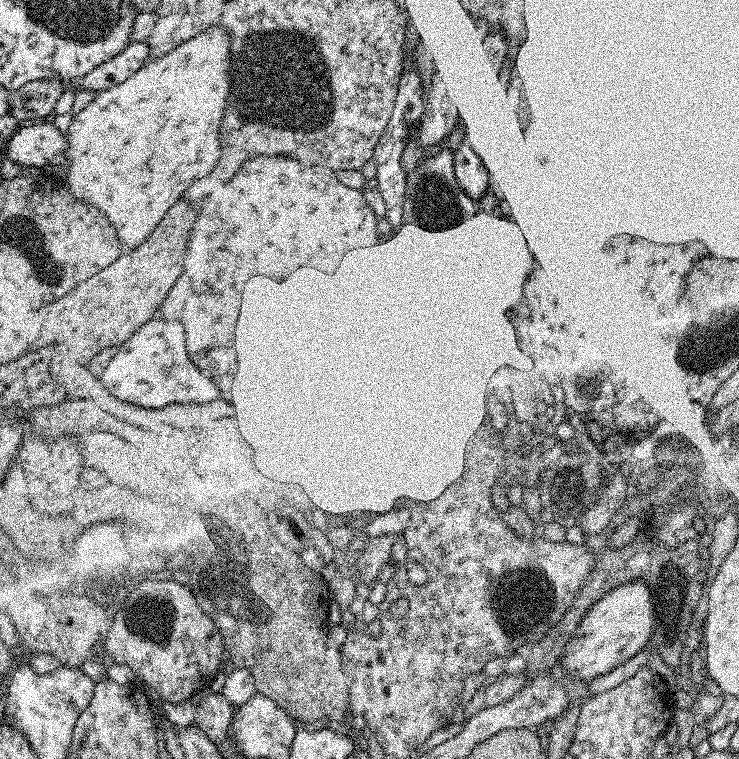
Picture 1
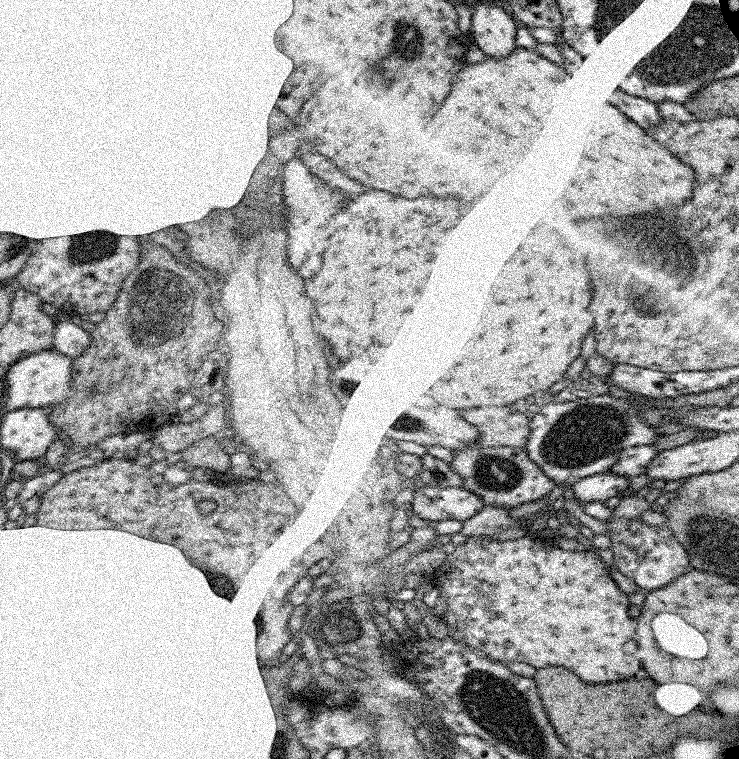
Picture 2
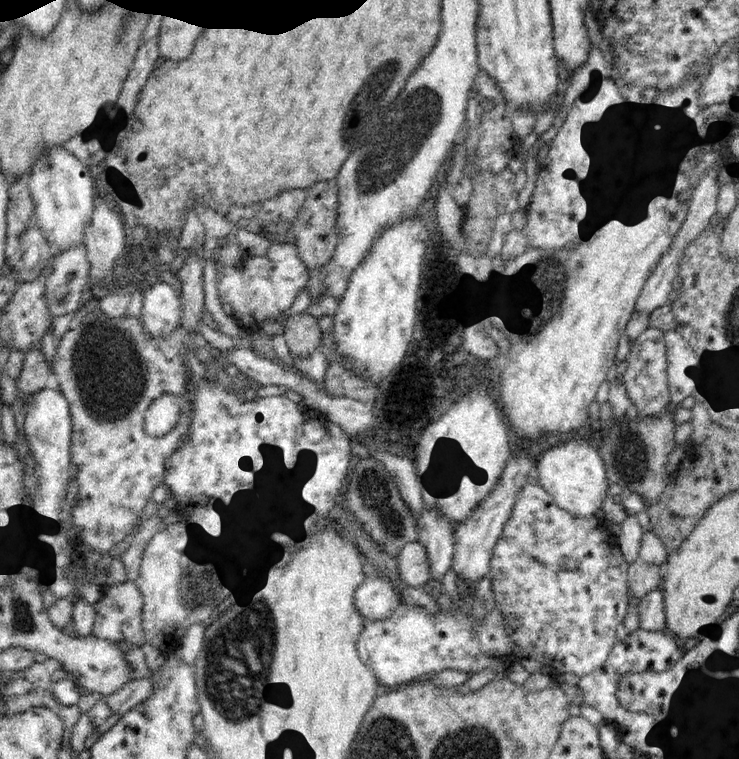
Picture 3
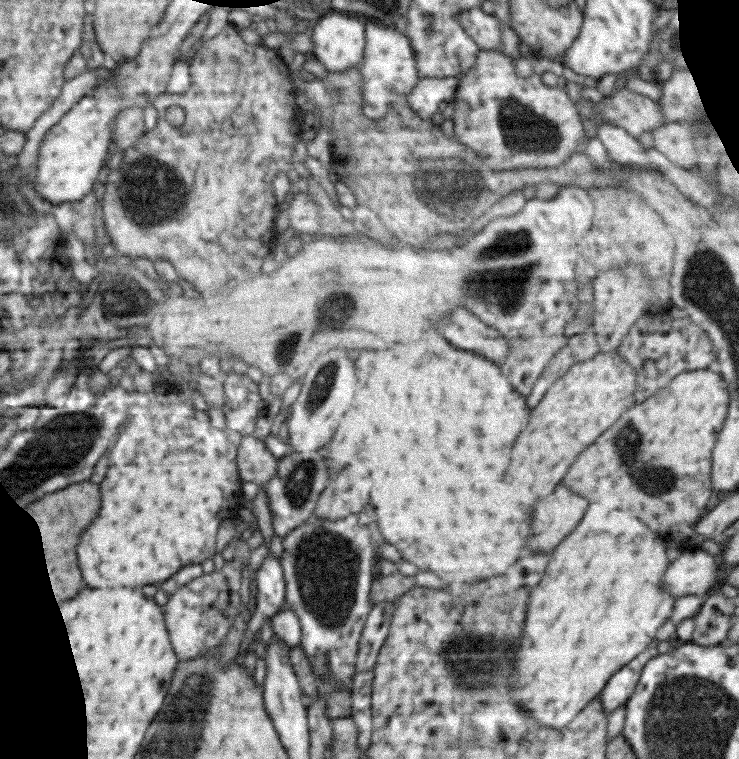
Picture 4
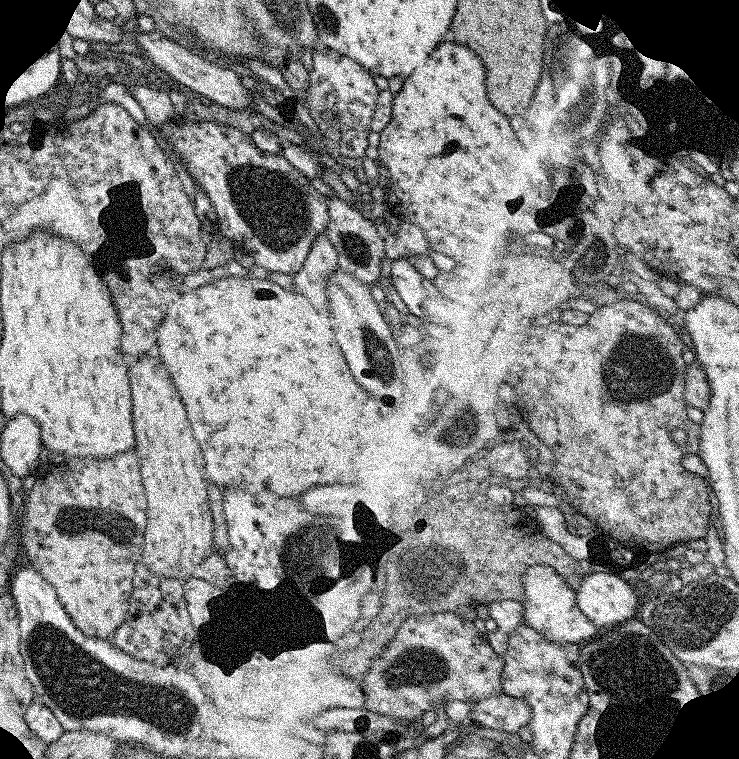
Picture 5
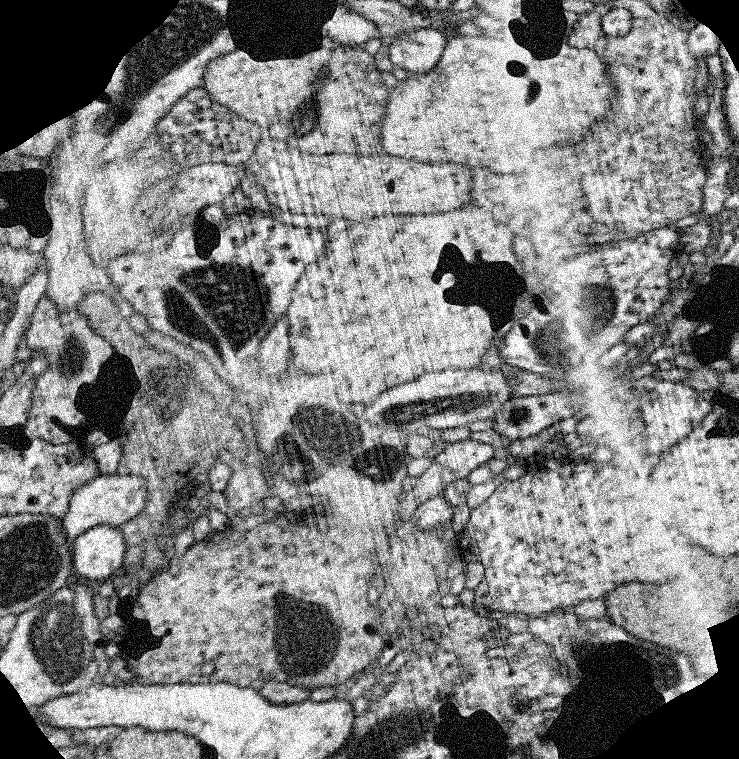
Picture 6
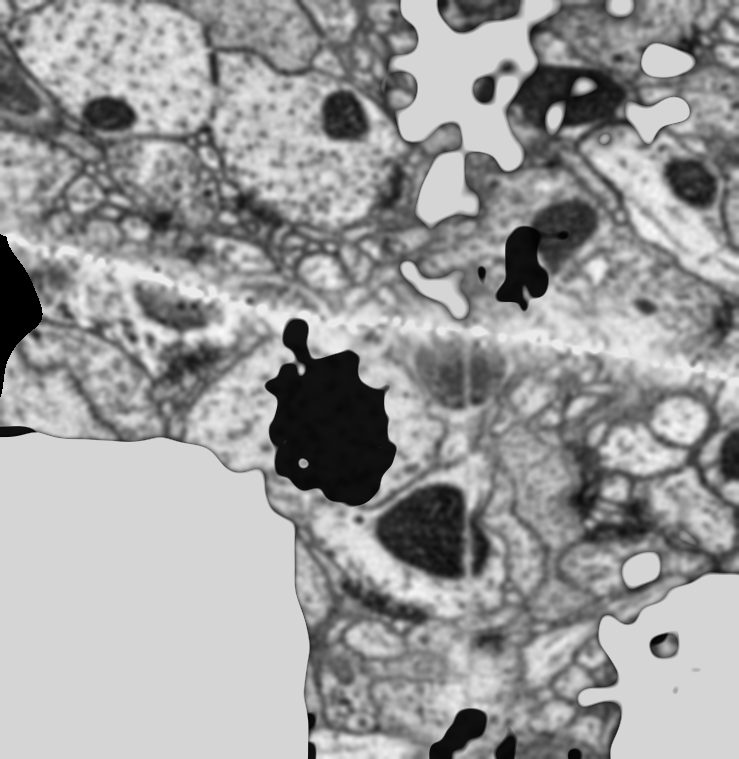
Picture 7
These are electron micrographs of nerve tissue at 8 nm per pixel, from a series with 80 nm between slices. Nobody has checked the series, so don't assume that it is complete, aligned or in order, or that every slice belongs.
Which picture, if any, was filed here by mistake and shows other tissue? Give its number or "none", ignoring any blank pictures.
3

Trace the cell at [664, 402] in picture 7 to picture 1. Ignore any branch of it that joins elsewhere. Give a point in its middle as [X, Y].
[314, 749]

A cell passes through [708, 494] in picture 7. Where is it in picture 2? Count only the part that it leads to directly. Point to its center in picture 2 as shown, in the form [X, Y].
[27, 329]

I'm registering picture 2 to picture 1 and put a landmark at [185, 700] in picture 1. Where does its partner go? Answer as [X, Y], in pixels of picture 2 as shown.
[33, 294]

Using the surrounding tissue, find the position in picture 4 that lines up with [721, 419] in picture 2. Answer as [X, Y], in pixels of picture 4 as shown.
[319, 707]

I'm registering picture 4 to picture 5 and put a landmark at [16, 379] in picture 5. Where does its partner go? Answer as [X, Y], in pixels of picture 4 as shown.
[635, 631]

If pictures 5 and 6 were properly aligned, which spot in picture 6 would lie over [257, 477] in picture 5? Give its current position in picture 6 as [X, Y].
[316, 264]

